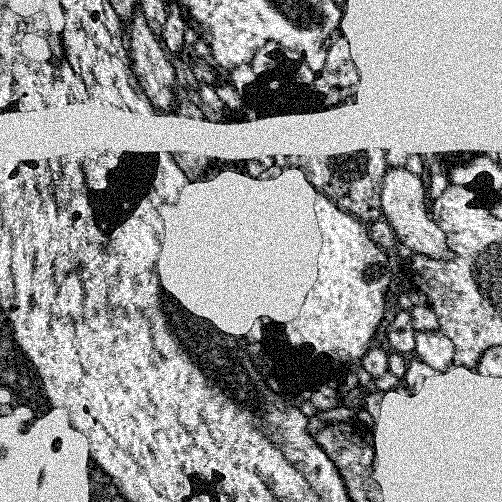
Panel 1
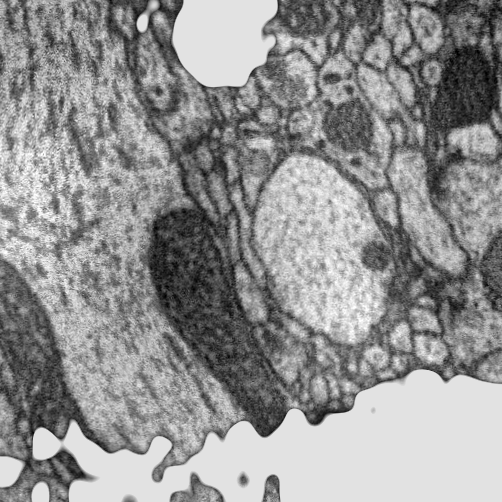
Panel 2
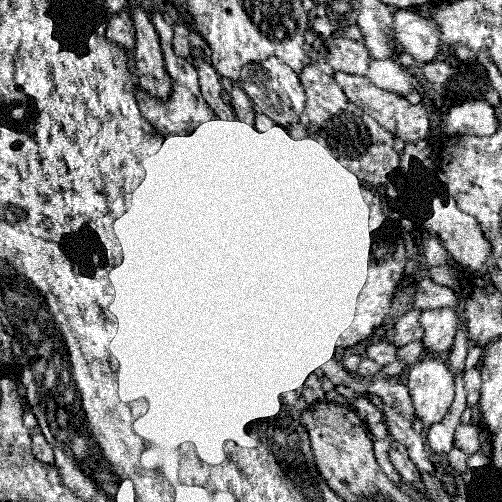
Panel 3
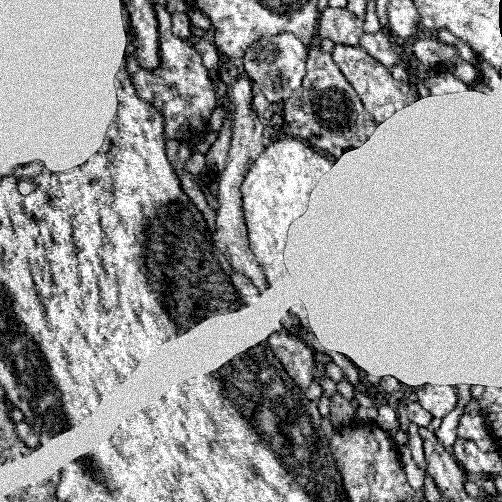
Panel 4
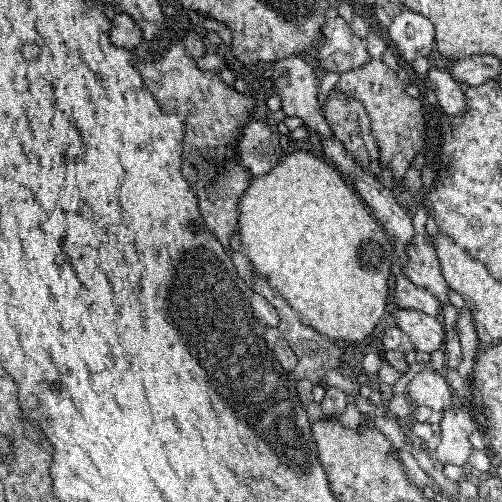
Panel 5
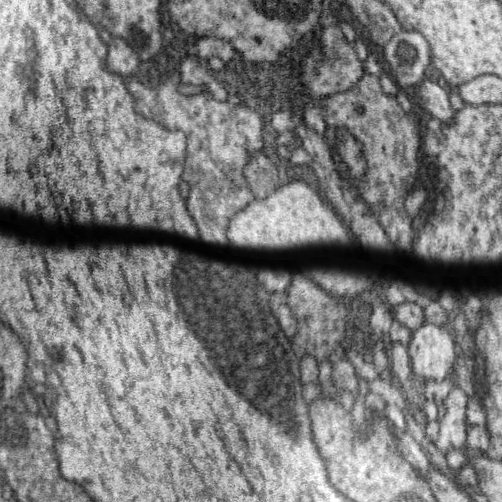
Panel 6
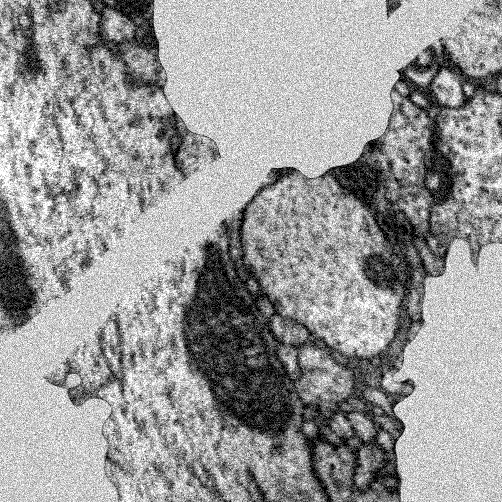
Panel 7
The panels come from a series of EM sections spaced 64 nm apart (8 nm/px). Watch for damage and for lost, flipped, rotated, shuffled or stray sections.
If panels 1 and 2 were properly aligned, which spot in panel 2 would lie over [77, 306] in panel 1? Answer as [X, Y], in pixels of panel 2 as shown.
[80, 264]

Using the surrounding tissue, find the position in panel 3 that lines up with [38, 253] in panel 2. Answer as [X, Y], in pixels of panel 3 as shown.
[46, 251]

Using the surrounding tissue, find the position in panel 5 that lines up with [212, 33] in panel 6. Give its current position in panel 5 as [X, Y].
[214, 12]

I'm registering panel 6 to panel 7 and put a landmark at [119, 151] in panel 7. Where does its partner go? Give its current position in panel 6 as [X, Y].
[127, 192]

